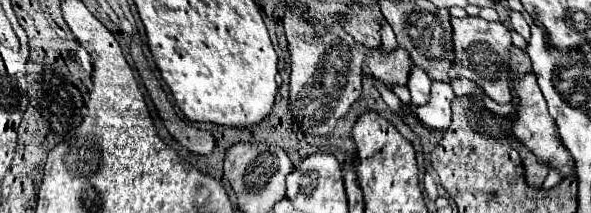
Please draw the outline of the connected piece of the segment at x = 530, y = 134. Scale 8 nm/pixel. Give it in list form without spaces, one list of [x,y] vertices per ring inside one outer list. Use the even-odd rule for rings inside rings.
[[[525,75],[519,81],[515,81],[515,93],[519,95],[519,105],[517,105],[517,117],[511,123],[511,135],[515,135],[521,143],[525,143],[537,157],[539,161],[551,161],[553,169],[559,169],[563,177],[571,175],[571,165],[573,165],[573,157],[567,153],[567,149],[563,149],[559,135],[557,135],[557,125],[553,121],[553,117],[547,111],[547,103],[541,95],[541,89],[535,81],[533,75]]]

